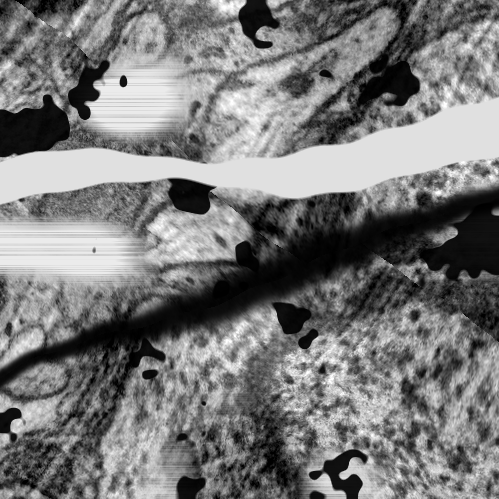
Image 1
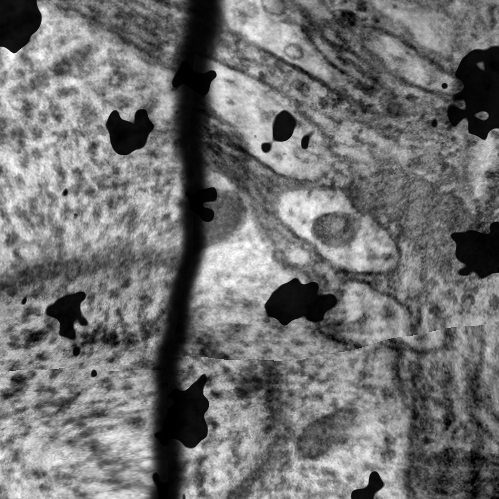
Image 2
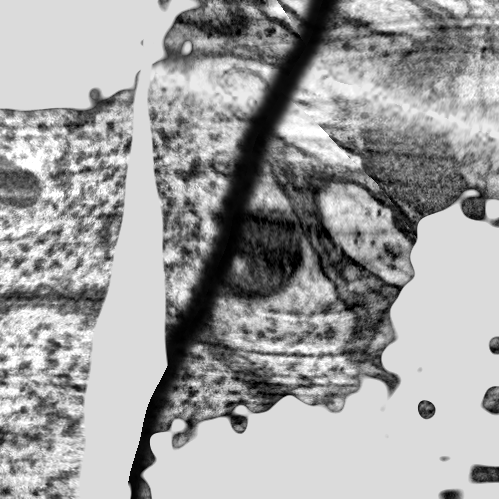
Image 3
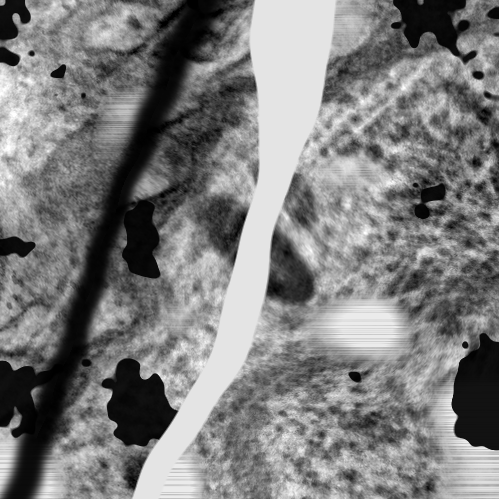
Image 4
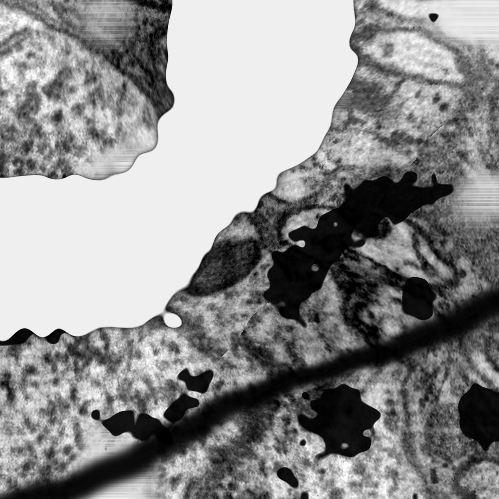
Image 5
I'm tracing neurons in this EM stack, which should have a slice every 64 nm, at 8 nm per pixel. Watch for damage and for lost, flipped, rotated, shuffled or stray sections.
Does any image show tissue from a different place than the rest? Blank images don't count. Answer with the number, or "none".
none

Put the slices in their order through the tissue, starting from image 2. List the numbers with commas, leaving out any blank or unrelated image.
2, 5, 3, 4, 1

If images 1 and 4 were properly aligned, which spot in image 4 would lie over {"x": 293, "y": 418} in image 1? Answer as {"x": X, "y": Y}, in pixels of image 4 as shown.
{"x": 292, "y": 460}

